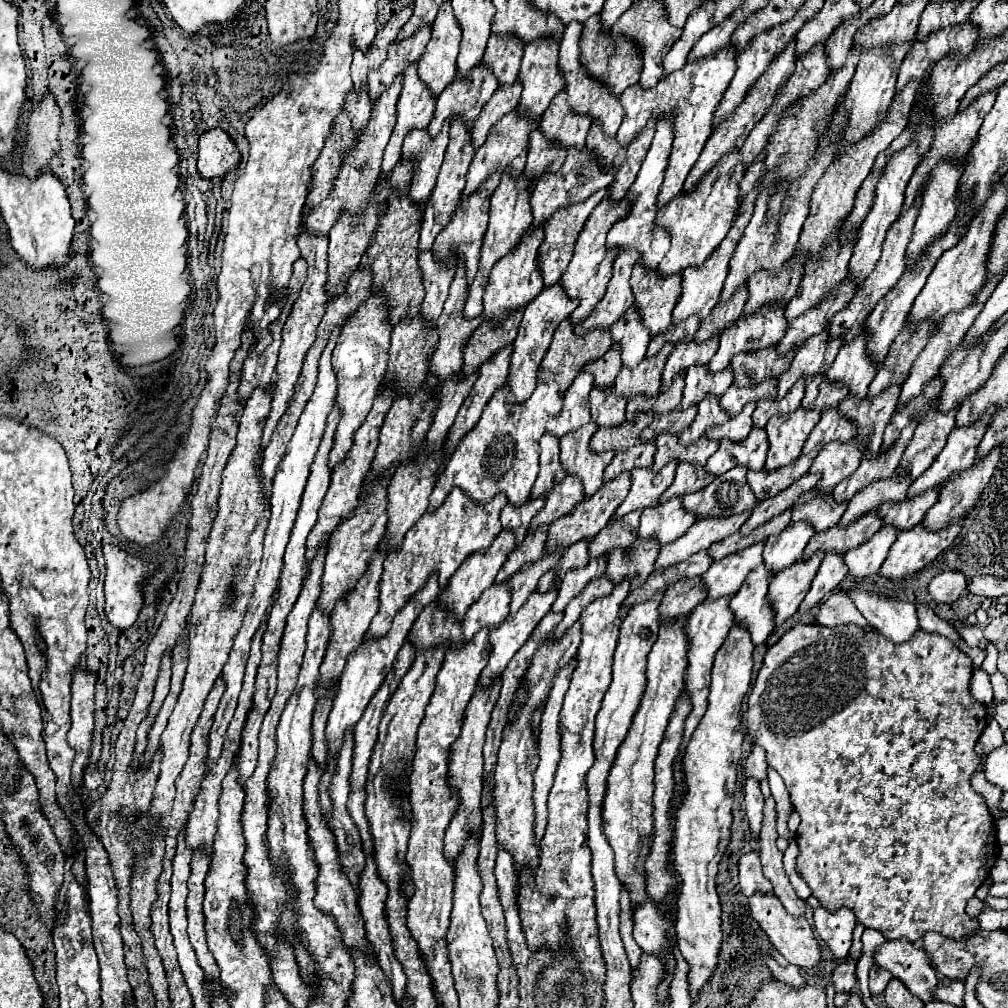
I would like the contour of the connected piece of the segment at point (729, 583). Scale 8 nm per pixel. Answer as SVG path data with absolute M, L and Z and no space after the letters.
M754 544L742 552L734 552L734 556L726 556L726 560L716 560L702 576L708 586L708 598L716 600L736 594L746 576L762 562L762 548L764 544Z

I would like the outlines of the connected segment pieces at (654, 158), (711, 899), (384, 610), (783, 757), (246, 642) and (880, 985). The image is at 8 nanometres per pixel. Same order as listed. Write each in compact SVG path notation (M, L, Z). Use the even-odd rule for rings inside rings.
M664 114L656 124L656 136L652 140L652 146L650 146L650 152L648 152L646 160L642 162L638 178L628 190L628 196L634 198L634 206L632 206L628 218L616 222L608 232L608 246L618 246L620 250L636 248L642 254L642 264L650 270L658 268L660 260L666 256L666 252L670 248L670 234L666 232L666 228L658 228L656 212L658 212L658 192L660 192L660 186L662 186L662 180L664 180L672 140L674 140L672 114Z
M732 626L724 644L716 652L712 668L712 686L708 696L708 710L698 724L684 758L686 798L676 812L676 840L672 864L680 876L680 896L676 910L678 950L690 964L690 994L698 998L700 988L712 976L722 942L720 930L720 900L714 886L718 860L722 858L722 842L730 838L732 824L732 794L736 782L736 766L742 754L744 726L742 702L750 688L754 644L746 628Z
M452 488L442 506L438 506L434 512L426 512L406 532L398 552L390 552L390 556L386 556L384 560L384 574L380 582L380 608L370 624L370 630L366 632L366 638L372 640L384 636L390 630L392 616L398 612L398 608L402 608L402 604L406 604L410 596L416 594L426 584L428 576L434 570L438 570L438 580L440 586L444 588L468 554L488 548L502 530L498 518L506 502L508 502L506 496L498 494L488 504L478 504L470 500L460 488Z
M798 624L788 630L772 648L768 648L764 664L748 696L744 724L750 732L750 738L754 744L766 750L768 766L772 766L782 776L792 806L802 818L794 836L800 846L798 870L802 878L826 910L836 912L838 908L850 908L856 914L856 924L862 924L864 928L874 928L882 932L888 940L908 938L910 942L918 942L928 930L936 930L952 940L966 940L974 932L980 932L978 920L970 918L964 908L966 902L988 878L990 868L998 858L1000 846L996 840L996 826L990 810L984 798L970 786L972 774L982 764L982 756L974 752L974 744L978 742L988 720L986 706L970 694L972 672L972 658L938 634L918 630L906 644L894 644L886 640L878 630L864 632L856 624L834 628L826 628L820 624Z
M338 326L330 334L330 340L328 340L328 344L326 344L326 348L322 352L322 358L320 358L316 388L314 388L310 400L306 402L306 408L304 408L304 412L302 412L302 416L298 420L294 436L290 438L290 442L286 446L286 452L284 452L284 458L278 464L276 476L272 480L272 498L270 498L272 516L270 516L270 524L268 524L266 538L264 538L262 566L260 566L260 572L258 572L258 578L256 578L256 586L254 586L252 598L248 602L248 608L246 608L246 614L244 614L244 620L242 620L242 628L238 630L238 636L234 638L234 646L232 646L230 658L228 658L228 662L224 666L224 672L222 672L222 678L226 680L226 690L224 690L224 696L222 696L222 700L218 704L218 710L214 714L214 724L212 724L212 730L210 730L210 750L208 750L208 760L206 760L208 768L214 766L214 760L218 760L218 756L222 752L224 734L226 734L226 728L228 728L232 716L234 716L236 700L238 700L238 694L242 690L242 678L244 678L246 660L248 660L248 652L250 652L250 640L252 640L254 632L258 630L266 608L272 604L272 594L276 590L276 584L278 584L278 578L280 578L280 572L282 572L284 548L286 548L286 544L290 540L290 532L292 532L292 526L294 526L294 520L296 520L296 514L298 514L298 508L300 508L300 498L302 498L302 492L304 492L304 486L306 486L306 476L310 474L310 464L314 462L314 456L318 452L318 444L322 442L326 416L330 414L330 408L332 408L332 404L336 400L338 384L336 384L336 374L332 370L330 356L332 356L332 350L336 346L336 340L338 340L340 332L342 332L342 328Z
M874 966L870 968L870 994L882 994L886 984L890 982L890 972L886 972L884 968L880 966Z

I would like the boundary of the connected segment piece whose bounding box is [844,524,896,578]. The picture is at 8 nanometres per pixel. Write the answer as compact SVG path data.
M888 524L882 526L870 540L866 540L866 544L854 548L854 552L846 552L844 560L848 566L848 574L854 578L862 578L878 572L894 540L896 540L896 528Z

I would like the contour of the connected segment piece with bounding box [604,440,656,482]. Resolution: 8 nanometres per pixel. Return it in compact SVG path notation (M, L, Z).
M634 444L634 448L628 448L626 452L618 452L612 462L608 464L606 472L604 472L604 482L616 478L620 472L624 470L632 470L632 468L648 468L654 462L654 454L656 454L656 444Z

